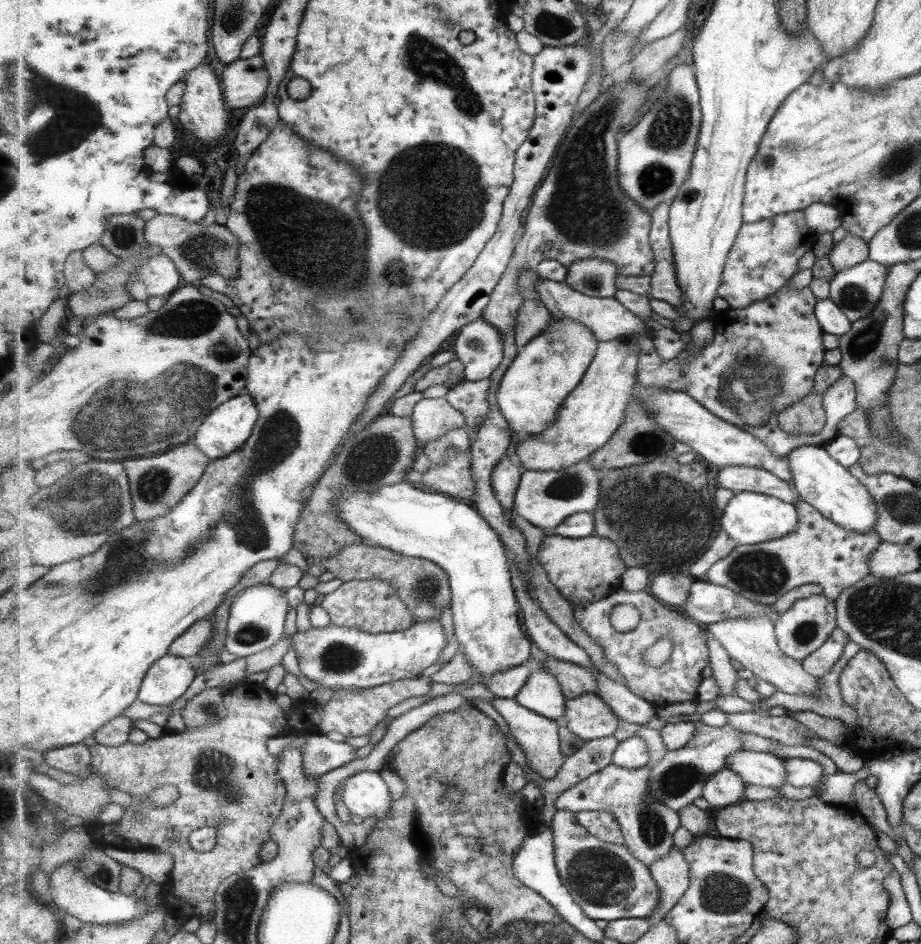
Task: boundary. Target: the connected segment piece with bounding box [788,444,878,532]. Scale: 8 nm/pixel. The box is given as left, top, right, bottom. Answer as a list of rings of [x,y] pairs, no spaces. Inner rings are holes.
[[[805,444],[796,448],[789,456],[790,471],[794,474],[795,486],[801,493],[802,500],[812,504],[827,520],[834,521],[841,528],[846,528],[849,532],[869,532],[878,522],[878,510],[874,504],[872,496],[868,493],[865,485],[855,477],[848,468],[833,460],[824,447],[814,444]]]

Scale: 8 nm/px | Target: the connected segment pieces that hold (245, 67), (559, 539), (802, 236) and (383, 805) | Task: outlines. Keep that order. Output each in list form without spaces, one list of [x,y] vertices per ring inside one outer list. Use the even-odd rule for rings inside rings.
[[[262,54],[239,59],[222,71],[225,100],[229,107],[250,109],[266,100],[265,92],[271,83],[270,70]]]
[[[552,532],[541,544],[539,559],[550,581],[572,605],[597,602],[617,592],[623,588],[622,578],[629,567],[622,558],[618,544],[597,534],[569,538]]]
[[[804,209],[759,222],[746,222],[729,255],[722,284],[718,289],[719,297],[727,301],[732,309],[739,309],[749,308],[774,296],[799,272],[800,260],[807,253],[813,252],[815,244],[817,235],[811,232]]]
[[[361,771],[344,782],[342,800],[349,811],[363,819],[375,817],[378,823],[391,813],[394,800],[380,771]]]

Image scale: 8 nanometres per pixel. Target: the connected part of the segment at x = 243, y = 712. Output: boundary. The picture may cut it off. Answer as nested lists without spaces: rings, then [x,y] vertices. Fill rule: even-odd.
[[[432,677],[417,679],[402,679],[387,683],[375,688],[364,689],[363,693],[351,693],[345,689],[337,688],[331,699],[322,707],[312,702],[305,702],[303,706],[284,709],[276,699],[276,694],[267,690],[263,684],[244,682],[232,686],[225,691],[224,701],[229,709],[229,716],[209,726],[199,728],[186,728],[182,733],[170,733],[156,739],[149,739],[143,744],[127,741],[119,746],[107,746],[97,742],[93,745],[91,753],[91,769],[95,775],[113,781],[117,789],[129,793],[135,801],[129,806],[123,807],[124,814],[118,823],[107,825],[87,826],[90,835],[96,839],[113,840],[122,836],[127,840],[137,840],[144,849],[158,849],[168,852],[174,860],[173,870],[170,874],[170,882],[161,894],[163,906],[180,923],[195,917],[203,923],[211,922],[218,914],[217,890],[226,878],[241,871],[251,870],[259,866],[261,850],[265,842],[272,840],[271,828],[279,821],[287,801],[287,786],[277,768],[277,755],[273,756],[267,748],[269,738],[294,733],[339,732],[346,736],[367,736],[383,720],[388,721],[387,712],[415,696],[425,696],[431,692]],[[164,784],[173,785],[179,789],[181,796],[170,805],[155,806],[149,801],[143,801],[145,795],[163,788]],[[203,827],[216,828],[216,844],[211,851],[197,852],[189,844],[189,836],[193,830]]]

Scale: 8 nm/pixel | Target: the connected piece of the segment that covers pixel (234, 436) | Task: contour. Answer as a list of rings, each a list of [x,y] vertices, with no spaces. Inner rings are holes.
[[[243,393],[235,398],[229,399],[221,404],[203,422],[192,441],[197,445],[211,460],[226,457],[232,452],[239,451],[252,435],[255,424],[259,421],[259,406],[255,399],[248,393]]]

